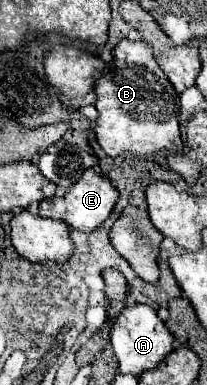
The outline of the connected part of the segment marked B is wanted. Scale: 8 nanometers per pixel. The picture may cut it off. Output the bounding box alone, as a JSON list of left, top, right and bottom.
[95,39,183,157]

